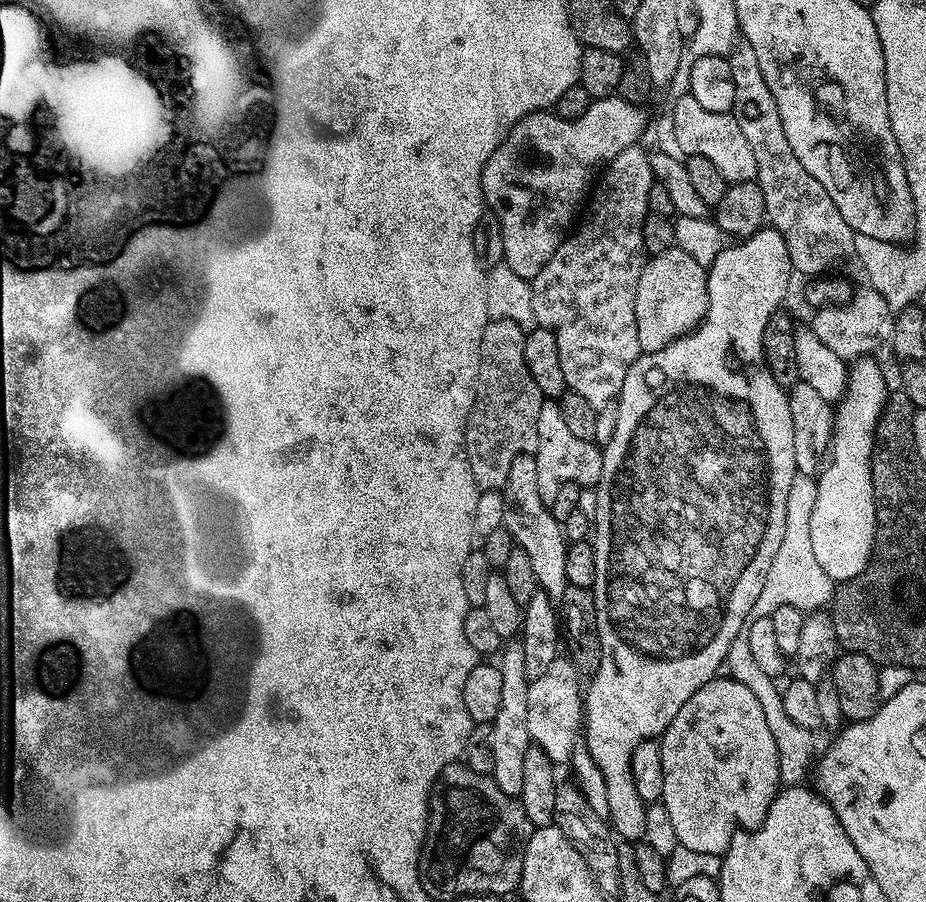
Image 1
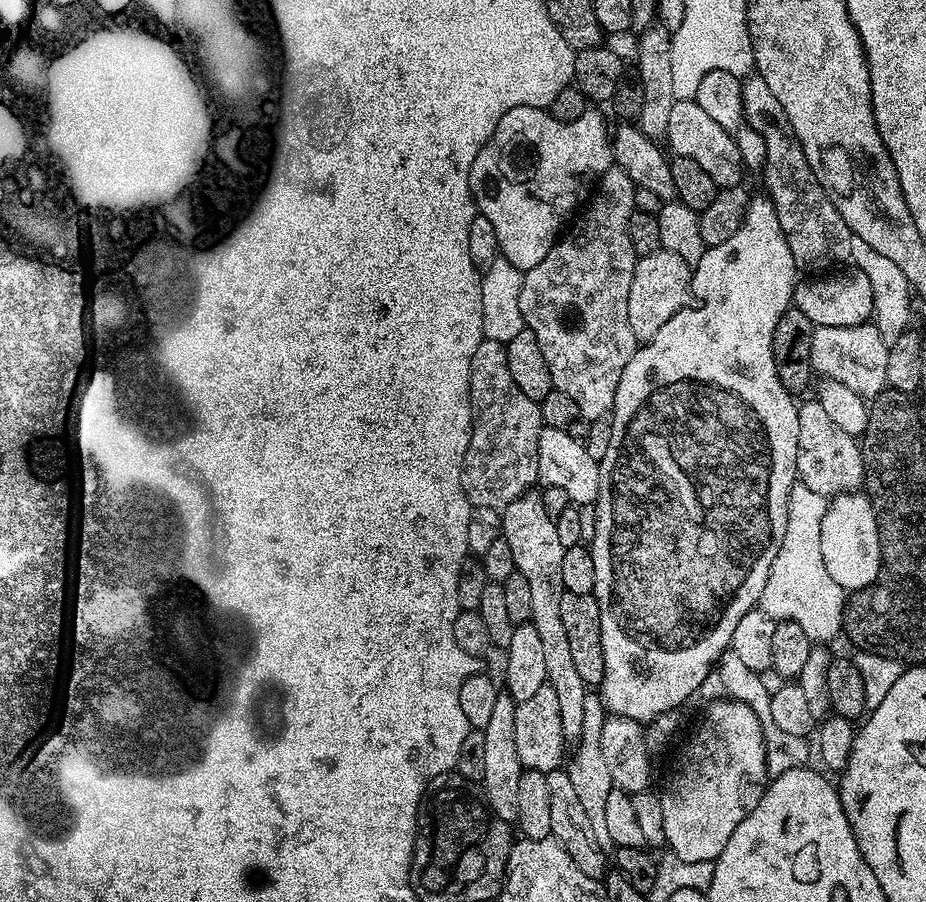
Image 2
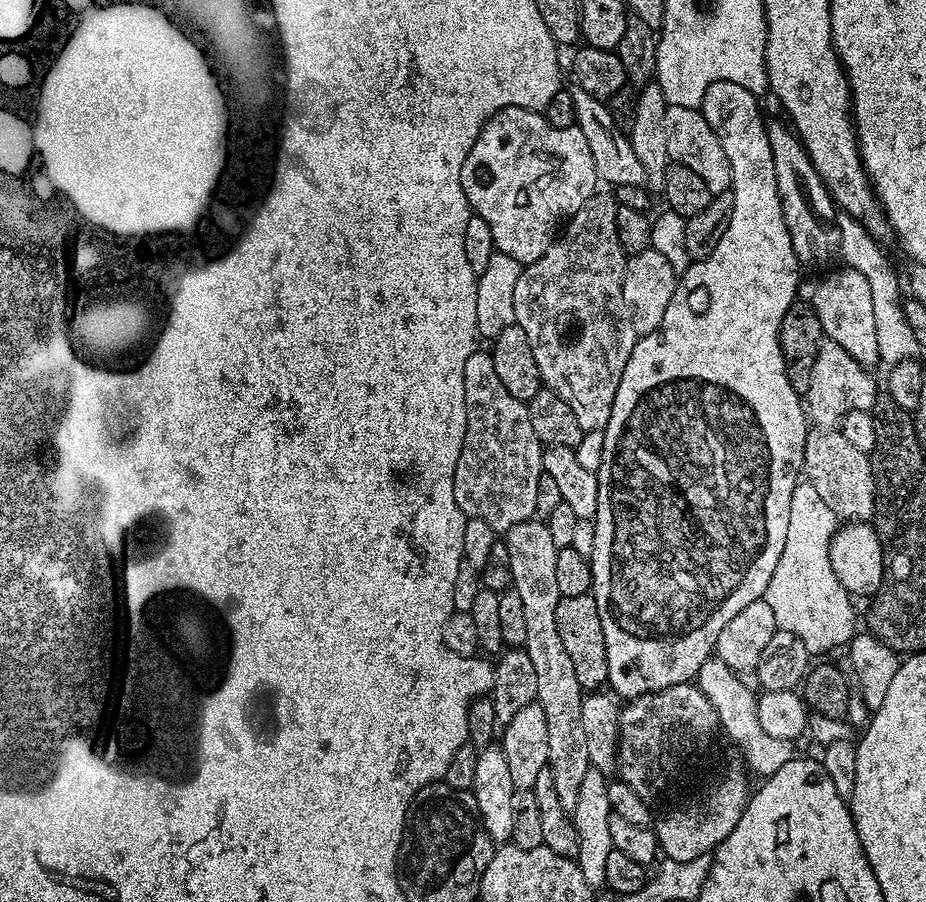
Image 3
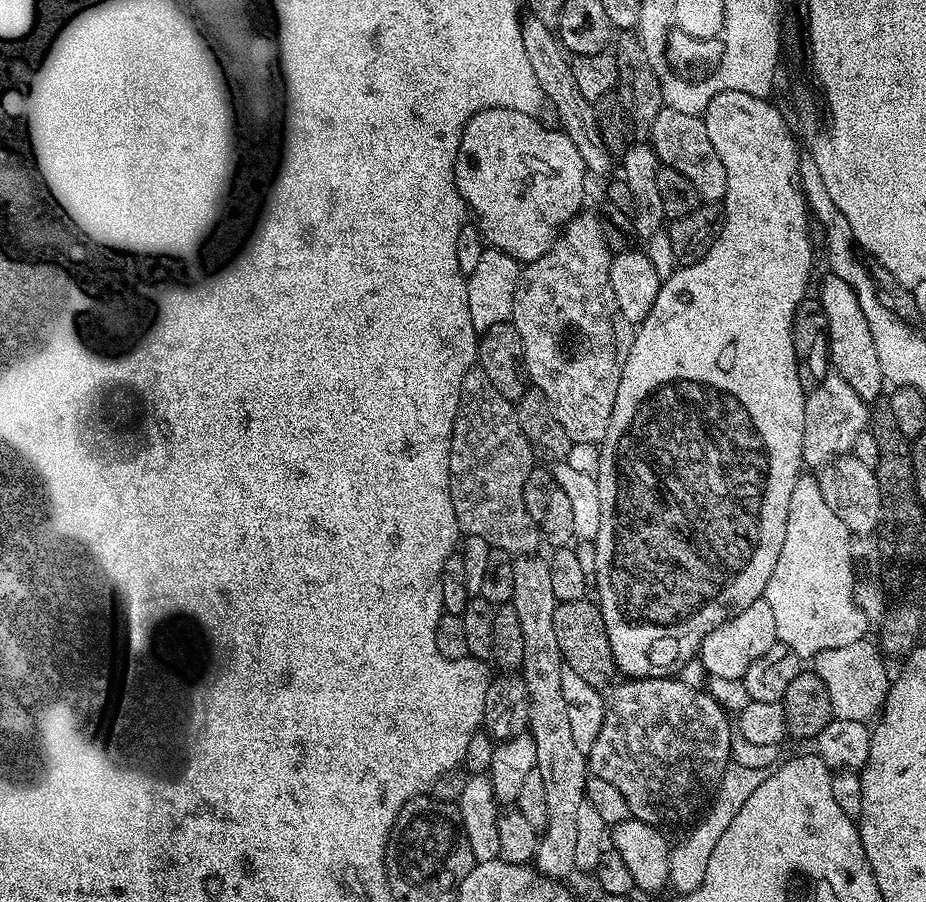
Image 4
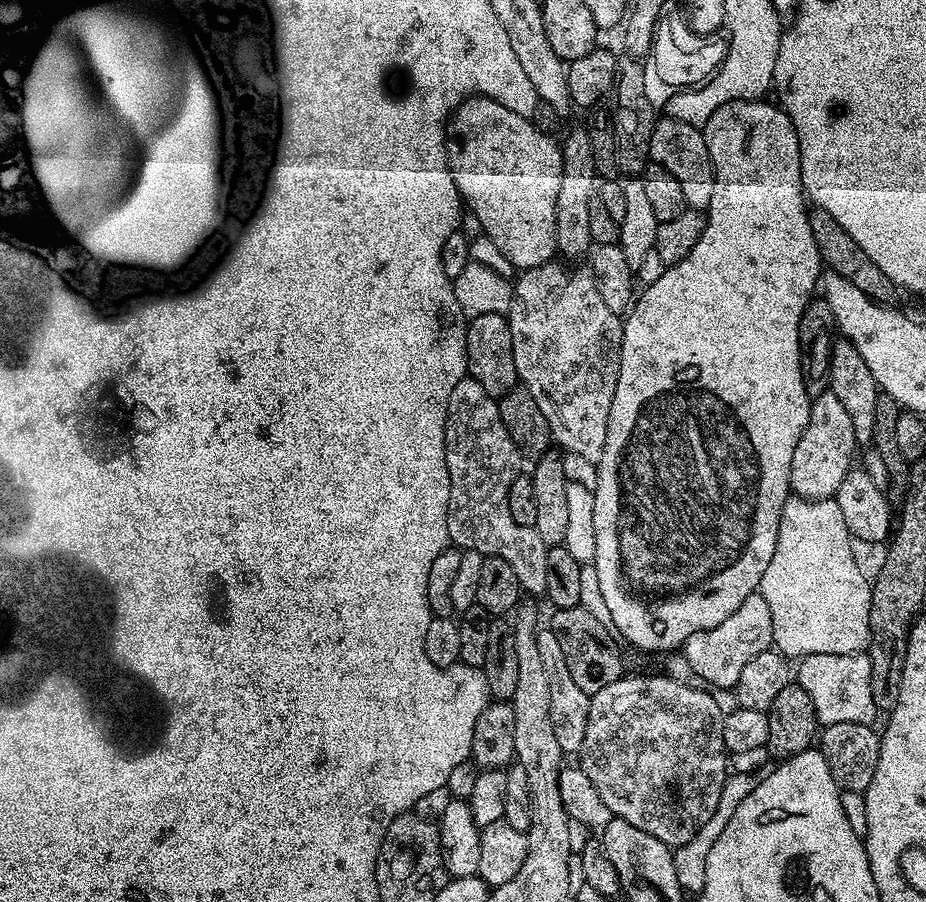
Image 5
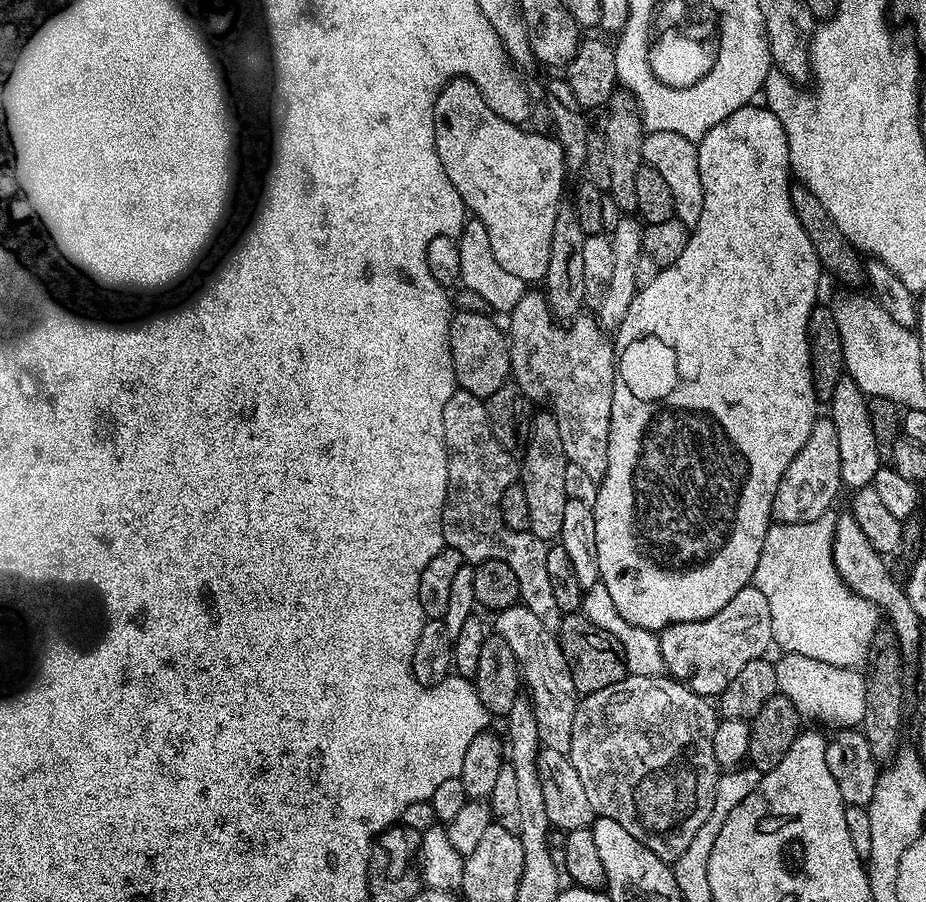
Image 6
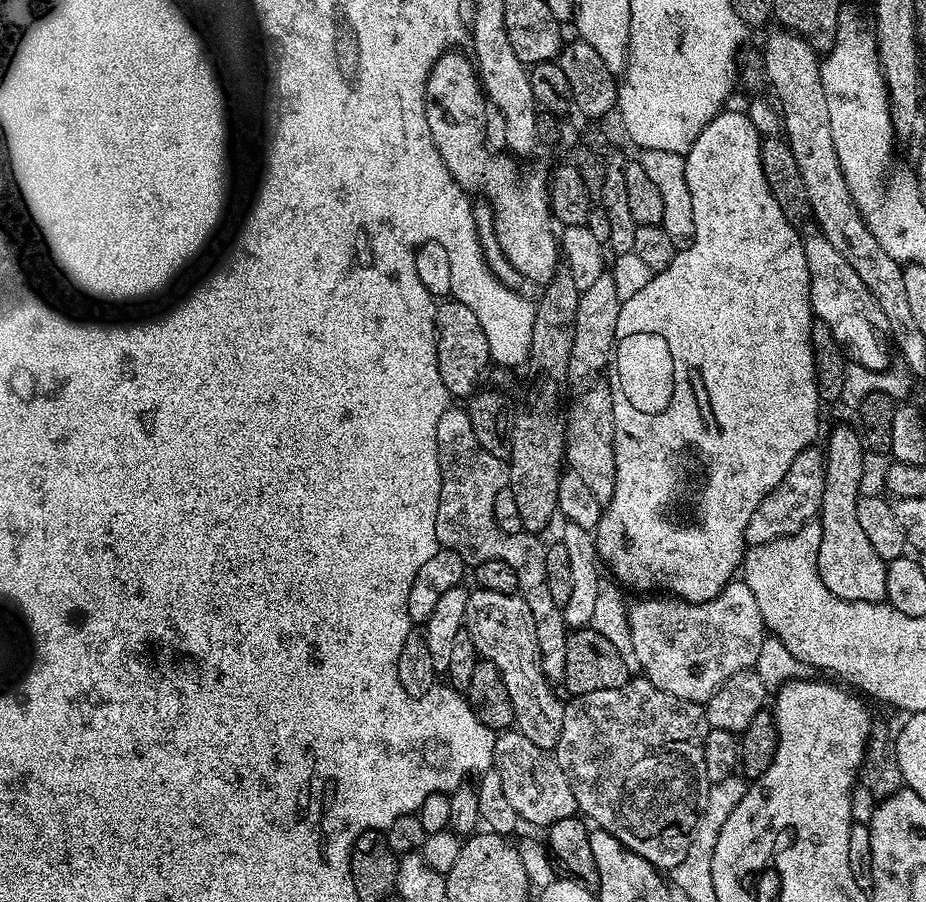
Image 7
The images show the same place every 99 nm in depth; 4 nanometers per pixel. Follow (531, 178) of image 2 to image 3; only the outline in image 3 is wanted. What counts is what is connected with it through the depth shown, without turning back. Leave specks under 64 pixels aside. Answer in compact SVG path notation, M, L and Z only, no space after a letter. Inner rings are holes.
M500 108L493 116L485 119L484 129L476 134L474 146L470 146L470 154L466 154L466 162L462 162L460 179L462 180L462 190L466 194L473 213L486 218L486 222L490 226L490 235L494 237L494 246L498 252L516 259L520 265L533 264L538 258L542 258L542 254L546 254L546 250L556 239L565 221L578 210L582 210L585 202L597 191L598 177L594 170L594 158L588 156L589 150L590 145L579 130L558 130L554 126L550 126L550 122L539 111L530 108Z

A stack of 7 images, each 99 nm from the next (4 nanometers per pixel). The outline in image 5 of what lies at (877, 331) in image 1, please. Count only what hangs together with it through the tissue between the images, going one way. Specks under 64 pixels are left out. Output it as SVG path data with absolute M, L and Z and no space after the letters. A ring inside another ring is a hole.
M826 391L812 400L812 409L806 430L794 446L794 462L790 462L791 491L805 500L831 500L836 495L842 478L853 467L852 455L858 451L854 422L846 414L846 406L838 402L832 391Z

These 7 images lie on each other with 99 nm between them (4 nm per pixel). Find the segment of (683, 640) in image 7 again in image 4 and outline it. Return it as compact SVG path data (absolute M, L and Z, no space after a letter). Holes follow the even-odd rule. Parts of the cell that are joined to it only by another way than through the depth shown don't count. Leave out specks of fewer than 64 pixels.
M761 598L750 602L750 606L729 616L717 628L710 630L710 634L706 634L702 642L698 658L709 677L743 680L746 670L750 670L750 666L754 666L754 662L758 662L758 658L762 658L762 654L766 654L766 650L777 643L776 623L770 610L770 602Z

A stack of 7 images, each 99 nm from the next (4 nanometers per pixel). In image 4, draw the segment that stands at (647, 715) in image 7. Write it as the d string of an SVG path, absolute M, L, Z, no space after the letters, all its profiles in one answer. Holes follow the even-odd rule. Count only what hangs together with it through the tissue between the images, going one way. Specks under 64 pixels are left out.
M655 676L653 680L634 680L628 678L623 682L625 684L618 685L619 683L617 683L615 687L607 693L606 703L604 705L602 730L598 730L598 738L594 738L594 746L586 754L588 771L591 775L603 778L606 782L610 782L620 793L622 793L622 798L626 798L626 806L628 807L631 819L641 820L647 824L654 824L657 826L665 826L664 824L680 824L683 820L690 819L700 807L703 809L705 805L709 803L710 797L715 793L716 789L720 787L722 774L727 770L732 759L732 738L734 735L734 728L730 723L729 713L725 711L723 705L717 702L709 691L704 688L686 686L686 682L682 682L678 678Z

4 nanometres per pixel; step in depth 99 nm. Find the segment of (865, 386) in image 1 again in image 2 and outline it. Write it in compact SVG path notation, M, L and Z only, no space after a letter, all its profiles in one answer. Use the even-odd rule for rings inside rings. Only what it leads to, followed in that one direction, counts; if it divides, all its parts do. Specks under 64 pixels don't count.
M863 491L842 492L831 497L826 518L822 518L822 562L826 562L826 570L830 578L842 586L845 593L857 592L860 588L870 586L878 578L880 569L880 539L878 538L878 522L872 509L872 501Z

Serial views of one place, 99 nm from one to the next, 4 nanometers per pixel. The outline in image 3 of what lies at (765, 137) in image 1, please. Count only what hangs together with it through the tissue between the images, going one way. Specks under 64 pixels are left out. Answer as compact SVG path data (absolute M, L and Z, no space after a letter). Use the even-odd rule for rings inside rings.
M769 119L767 121L768 137L770 138L770 150L774 153L774 174L778 177L778 194L782 202L783 217L786 218L787 229L790 231L791 246L794 248L795 257L798 258L801 267L808 269L808 267L822 266L821 268L824 268L828 266L826 265L828 262L834 258L836 260L840 253L841 242L836 201L829 194L828 185L824 183L818 170L814 170L804 149L804 143L783 119L780 120Z

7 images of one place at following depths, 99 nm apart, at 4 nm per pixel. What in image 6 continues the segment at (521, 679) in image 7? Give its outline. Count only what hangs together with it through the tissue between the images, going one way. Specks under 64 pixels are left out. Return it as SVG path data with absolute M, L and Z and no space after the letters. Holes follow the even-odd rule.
M523 603L513 608L503 608L495 613L495 635L501 636L510 646L520 668L522 684L532 691L530 703L534 710L534 722L538 722L538 738L541 745L550 750L568 753L570 750L570 734L574 730L574 710L578 703L578 693L574 686L574 678L570 678L570 666L566 666L566 658L560 649L559 639L534 614L534 610L525 608Z

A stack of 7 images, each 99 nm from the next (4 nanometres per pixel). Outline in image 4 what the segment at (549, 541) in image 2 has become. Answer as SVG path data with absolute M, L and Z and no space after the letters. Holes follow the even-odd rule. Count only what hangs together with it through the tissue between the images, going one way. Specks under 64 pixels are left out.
M529 554L519 557L514 566L514 594L511 604L522 625L522 675L526 690L530 690L530 718L527 731L534 738L536 771L542 774L546 786L546 814L548 821L536 845L534 867L537 872L558 881L573 874L574 849L577 841L578 808L586 803L584 786L590 775L586 754L578 750L570 735L570 718L566 715L566 698L562 698L562 670L566 666L560 658L558 637L554 635L554 610L558 601L550 583L547 559Z

